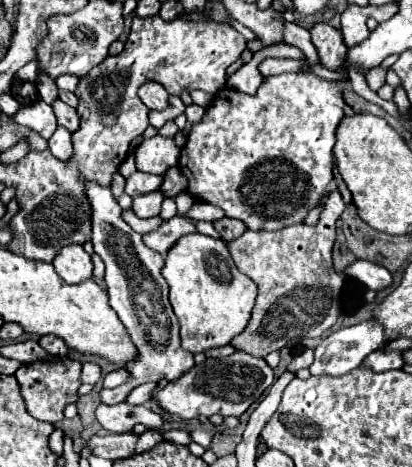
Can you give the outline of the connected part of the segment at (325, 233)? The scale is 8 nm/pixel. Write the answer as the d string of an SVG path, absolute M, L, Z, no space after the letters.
M335 190L325 200L321 220L315 226L293 224L275 232L247 230L241 238L227 242L235 266L259 288L253 318L249 326L233 338L231 346L251 356L265 358L269 352L297 344L303 338L319 338L337 322L345 276L335 272L331 248L335 242L335 222L343 210L345 204Z

